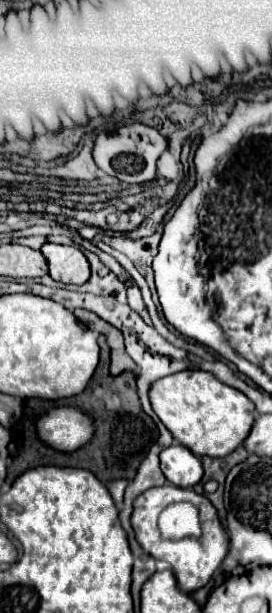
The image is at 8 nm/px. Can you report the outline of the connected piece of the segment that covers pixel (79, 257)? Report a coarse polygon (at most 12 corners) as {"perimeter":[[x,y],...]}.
{"perimeter":[[45,243],[49,275],[83,285],[91,275],[87,257],[73,245]]}

